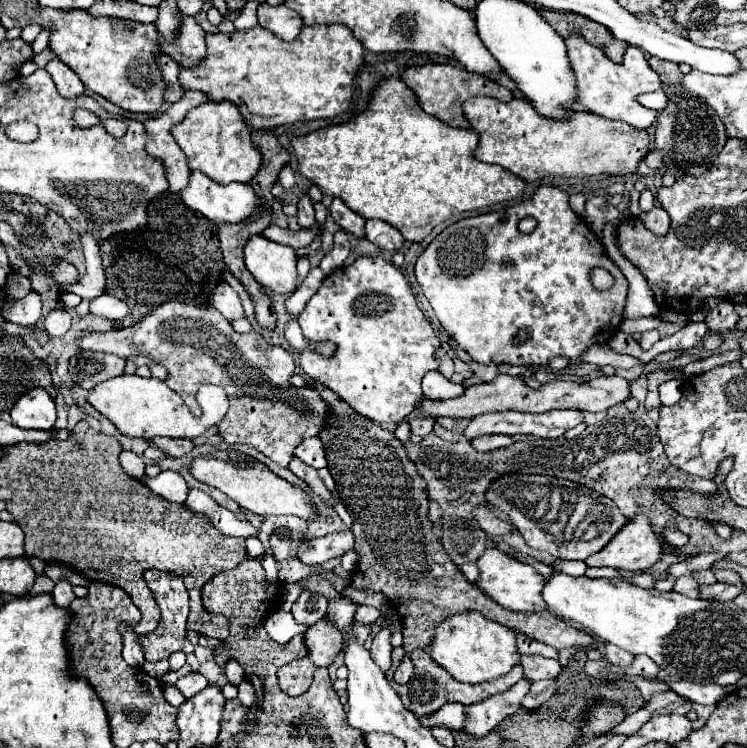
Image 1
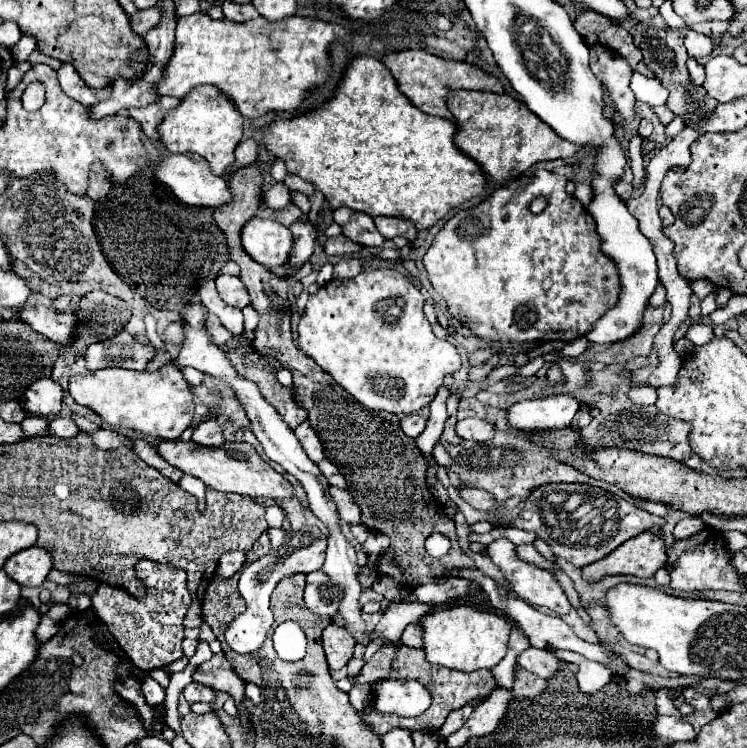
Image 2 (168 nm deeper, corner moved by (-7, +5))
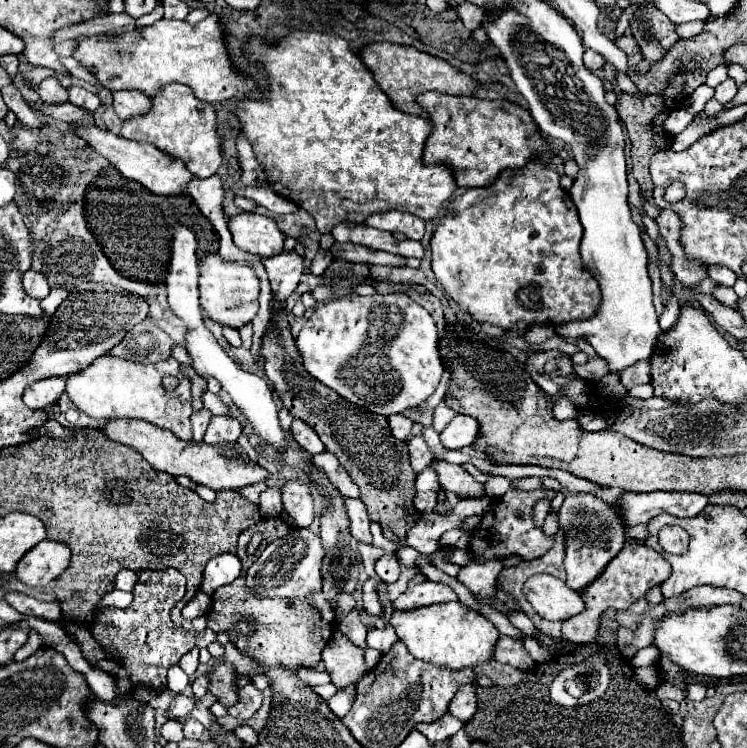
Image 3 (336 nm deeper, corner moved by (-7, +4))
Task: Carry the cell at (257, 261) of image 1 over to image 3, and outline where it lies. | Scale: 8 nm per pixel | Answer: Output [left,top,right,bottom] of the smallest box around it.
[228,213,286,257]

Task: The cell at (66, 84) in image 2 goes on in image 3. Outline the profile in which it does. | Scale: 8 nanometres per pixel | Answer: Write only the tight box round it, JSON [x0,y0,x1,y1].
[68,87,100,111]

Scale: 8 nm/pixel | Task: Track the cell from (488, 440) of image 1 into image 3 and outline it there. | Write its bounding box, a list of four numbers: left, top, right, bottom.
[440,415,480,449]

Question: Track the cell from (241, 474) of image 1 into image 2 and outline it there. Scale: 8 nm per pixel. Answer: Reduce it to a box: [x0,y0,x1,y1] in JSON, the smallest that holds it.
[156,440,292,500]

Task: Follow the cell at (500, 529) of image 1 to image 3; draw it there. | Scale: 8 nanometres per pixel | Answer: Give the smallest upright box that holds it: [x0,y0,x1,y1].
[434,461,484,499]

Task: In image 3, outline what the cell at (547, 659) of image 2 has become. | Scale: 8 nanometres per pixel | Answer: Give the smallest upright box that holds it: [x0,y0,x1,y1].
[494,637,536,671]

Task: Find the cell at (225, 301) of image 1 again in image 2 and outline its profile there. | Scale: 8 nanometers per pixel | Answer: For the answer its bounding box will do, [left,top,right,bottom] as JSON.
[216,274,250,308]

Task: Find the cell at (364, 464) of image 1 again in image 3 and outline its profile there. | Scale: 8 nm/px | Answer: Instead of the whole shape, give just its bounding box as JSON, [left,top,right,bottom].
[260,309,422,539]

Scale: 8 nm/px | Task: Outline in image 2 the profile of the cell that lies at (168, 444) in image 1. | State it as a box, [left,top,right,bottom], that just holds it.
[192,420,224,446]

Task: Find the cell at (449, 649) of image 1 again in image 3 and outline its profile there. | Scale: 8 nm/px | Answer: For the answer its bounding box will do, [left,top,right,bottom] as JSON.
[390,601,500,669]

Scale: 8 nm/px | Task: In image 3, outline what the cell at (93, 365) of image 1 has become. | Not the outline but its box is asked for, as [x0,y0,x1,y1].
[106,321,172,363]

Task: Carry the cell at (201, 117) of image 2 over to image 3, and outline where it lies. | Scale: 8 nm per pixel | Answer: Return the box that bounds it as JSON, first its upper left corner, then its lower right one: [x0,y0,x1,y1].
[122,83,222,177]

